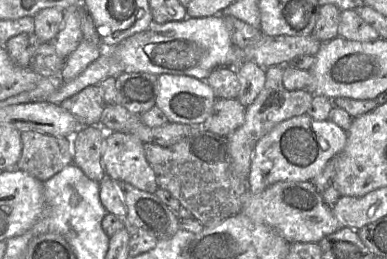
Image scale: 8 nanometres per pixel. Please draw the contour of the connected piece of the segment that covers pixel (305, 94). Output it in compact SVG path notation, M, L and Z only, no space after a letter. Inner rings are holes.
M286 65L271 66L265 70L265 84L253 103L246 107L243 124L227 136L232 158L234 175L247 181L253 150L257 142L269 133L280 122L299 115L306 114L311 106L313 94L305 90L287 90L282 81Z

